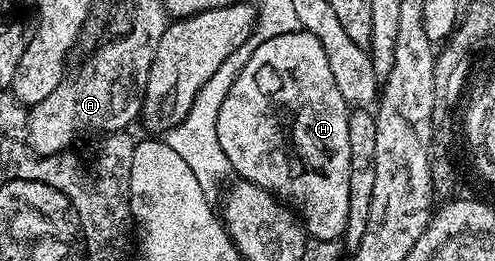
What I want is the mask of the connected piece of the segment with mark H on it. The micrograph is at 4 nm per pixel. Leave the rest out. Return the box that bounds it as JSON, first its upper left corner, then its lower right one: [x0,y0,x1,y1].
[218,30,350,240]

